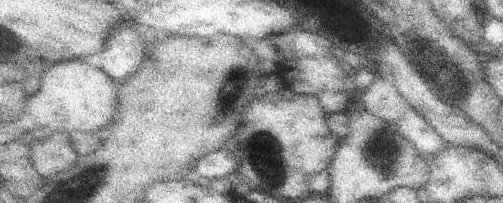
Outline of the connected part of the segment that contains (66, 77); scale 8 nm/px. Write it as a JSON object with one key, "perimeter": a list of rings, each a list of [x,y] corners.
{"perimeter":[[[73,60],[73,62],[61,62],[61,64],[47,64],[49,70],[41,76],[41,88],[37,94],[27,98],[24,108],[23,122],[28,122],[27,130],[36,132],[36,129],[46,127],[50,132],[65,130],[65,132],[93,132],[101,128],[109,128],[109,124],[115,118],[117,110],[117,92],[119,82],[111,80],[96,62],[86,60]]]}

